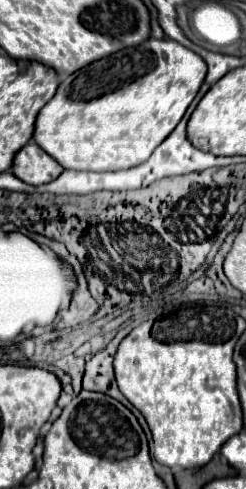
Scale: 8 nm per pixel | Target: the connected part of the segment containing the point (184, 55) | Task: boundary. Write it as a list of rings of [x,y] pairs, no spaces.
[[[147,39],[137,47],[121,49],[61,79],[53,101],[47,101],[37,115],[33,141],[57,163],[61,163],[63,169],[119,171],[141,165],[177,127],[177,121],[197,95],[205,73],[205,61],[173,39]]]

